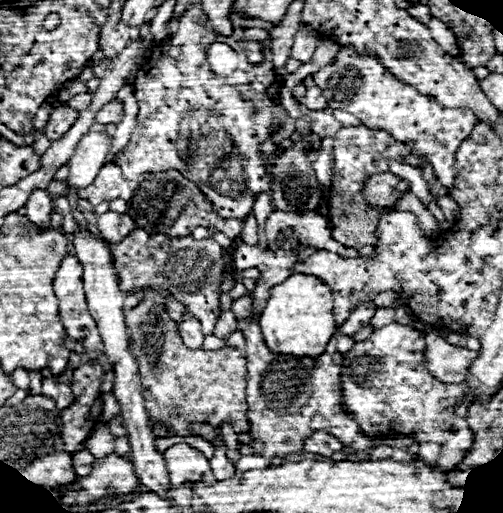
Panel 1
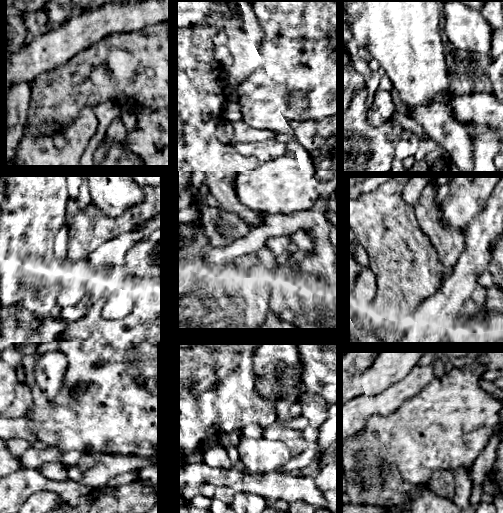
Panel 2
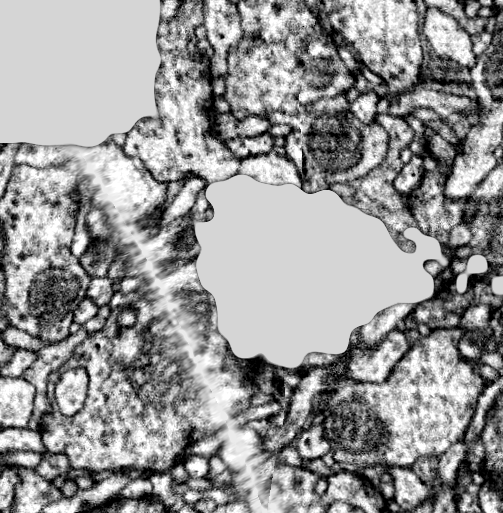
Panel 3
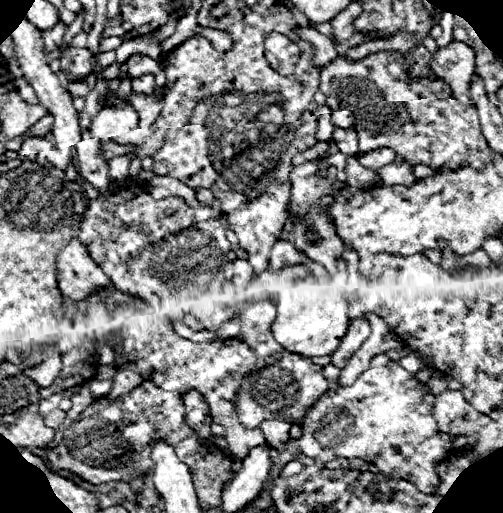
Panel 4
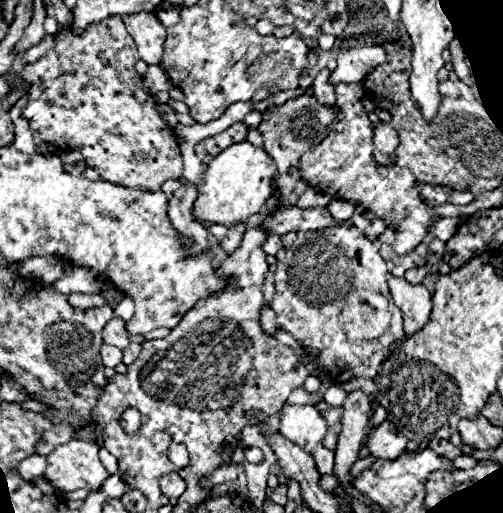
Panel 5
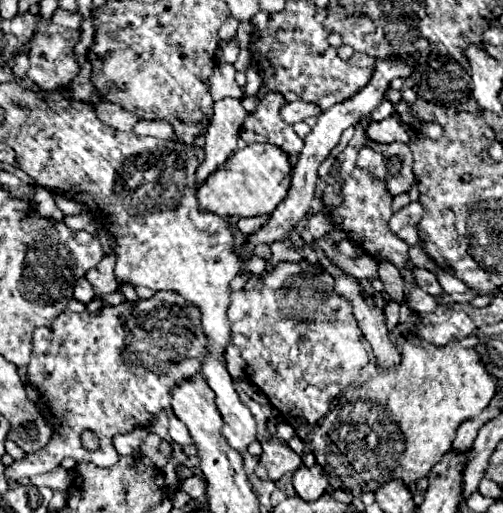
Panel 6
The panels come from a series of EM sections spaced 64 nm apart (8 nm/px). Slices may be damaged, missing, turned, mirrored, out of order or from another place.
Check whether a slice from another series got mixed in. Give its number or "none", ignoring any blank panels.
none

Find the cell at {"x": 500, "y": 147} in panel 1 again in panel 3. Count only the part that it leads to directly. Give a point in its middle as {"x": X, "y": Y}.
{"x": 160, "y": 81}

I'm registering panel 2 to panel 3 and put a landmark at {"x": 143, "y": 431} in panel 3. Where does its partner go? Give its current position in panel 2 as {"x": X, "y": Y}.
{"x": 133, "y": 415}

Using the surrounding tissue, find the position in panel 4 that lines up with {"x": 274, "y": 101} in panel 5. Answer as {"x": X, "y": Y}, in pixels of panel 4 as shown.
{"x": 315, "y": 399}

